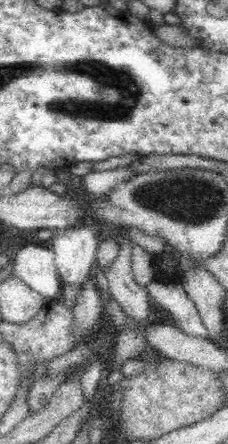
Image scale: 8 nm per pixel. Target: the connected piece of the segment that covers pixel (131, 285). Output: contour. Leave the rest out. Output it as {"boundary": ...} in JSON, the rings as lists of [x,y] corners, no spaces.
{"boundary":[[[121,237],[123,243],[120,247],[119,257],[105,269],[105,275],[108,279],[110,295],[119,303],[126,317],[130,317],[134,323],[149,323],[149,298],[145,287],[139,286],[133,278],[131,270],[132,243],[131,238]]]}

